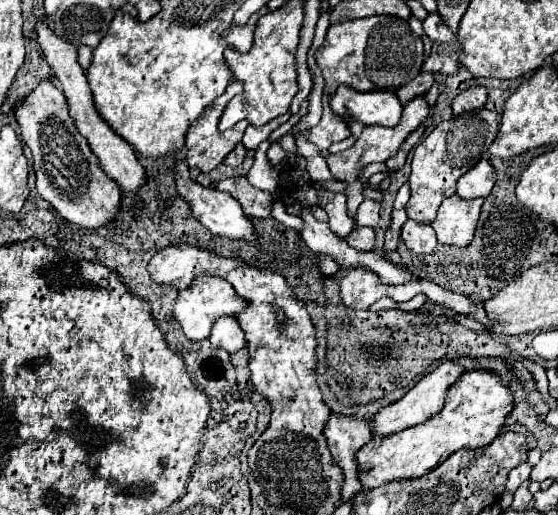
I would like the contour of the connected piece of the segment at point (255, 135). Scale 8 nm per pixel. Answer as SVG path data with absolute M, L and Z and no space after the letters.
M290 112L288 114L282 114L282 116L278 116L278 120L272 120L270 124L264 124L262 128L256 128L256 126L248 126L246 128L246 132L244 132L244 138L242 138L242 144L246 146L246 150L256 150L258 148L258 144L260 142L264 142L268 136L270 136L270 132L272 130L276 130L278 126L282 126L284 122L288 122L290 120Z

